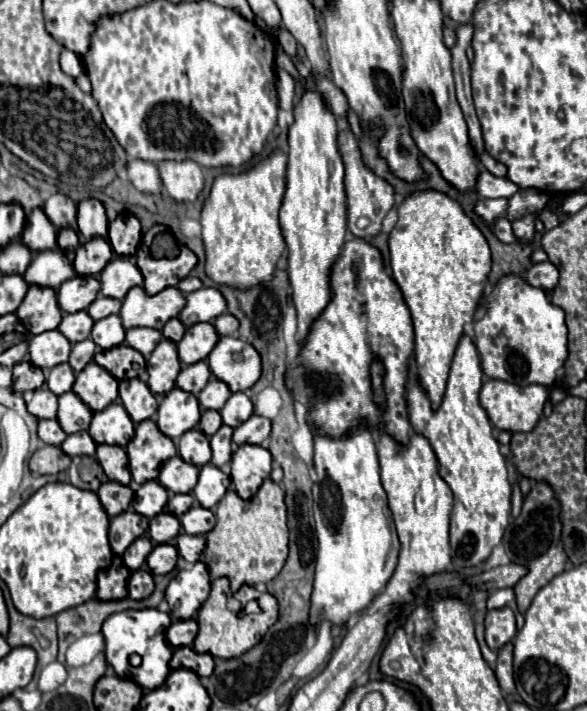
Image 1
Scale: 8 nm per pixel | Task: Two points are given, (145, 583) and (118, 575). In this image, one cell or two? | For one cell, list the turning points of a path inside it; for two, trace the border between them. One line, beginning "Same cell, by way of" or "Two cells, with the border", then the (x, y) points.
Two cells, with the border (129, 597), (127, 585), (129, 582), (129, 577), (131, 576), (131, 571)

